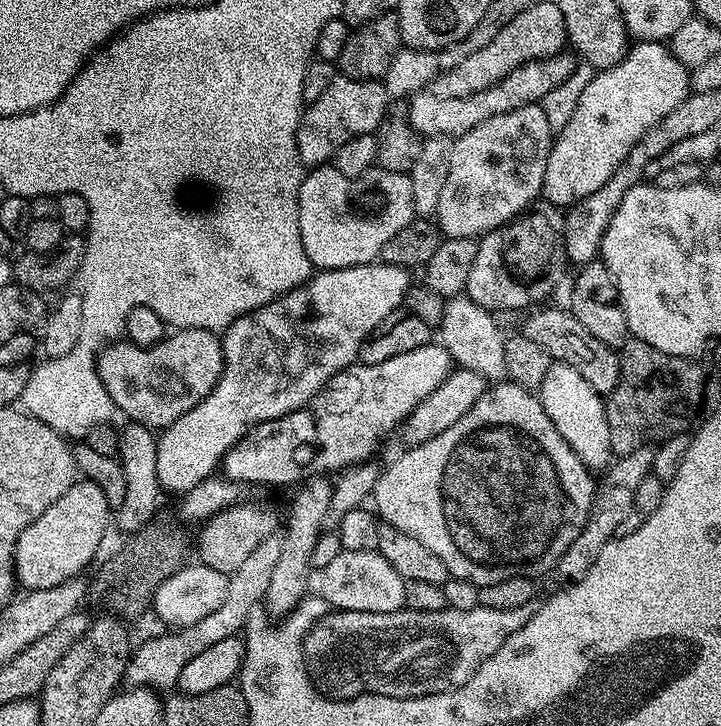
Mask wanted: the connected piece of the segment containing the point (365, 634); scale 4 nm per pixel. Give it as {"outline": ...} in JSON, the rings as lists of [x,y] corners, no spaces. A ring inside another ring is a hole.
{"outline":[[[532,604],[518,610],[440,610],[419,612],[403,607],[394,612],[346,612],[329,614],[317,620],[304,639],[304,656],[320,692],[337,700],[349,700],[355,696],[389,696],[404,700],[407,696],[432,696],[436,692],[448,692],[468,683],[468,679],[480,669],[482,662],[490,658],[534,614]]]}

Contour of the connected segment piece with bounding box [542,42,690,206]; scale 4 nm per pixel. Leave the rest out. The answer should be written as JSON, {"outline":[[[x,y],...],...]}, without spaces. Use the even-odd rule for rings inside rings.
{"outline":[[[636,42],[628,49],[627,55],[618,66],[597,71],[596,77],[586,86],[574,115],[570,122],[555,133],[550,158],[546,158],[546,178],[544,179],[543,199],[552,206],[571,206],[582,198],[594,194],[622,166],[626,154],[654,126],[654,122],[662,122],[678,102],[690,95],[690,72],[678,58],[674,58],[671,47],[660,42]]]}

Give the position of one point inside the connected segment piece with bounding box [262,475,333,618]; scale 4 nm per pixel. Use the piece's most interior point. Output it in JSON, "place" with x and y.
{"place":[289,580]}

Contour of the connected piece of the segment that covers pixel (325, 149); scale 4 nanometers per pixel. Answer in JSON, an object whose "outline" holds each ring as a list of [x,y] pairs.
{"outline":[[[343,74],[337,75],[329,88],[313,104],[307,105],[301,115],[296,131],[300,163],[308,170],[318,168],[329,163],[339,148],[350,142],[350,138],[375,133],[389,115],[388,103],[388,91],[380,80],[355,80]]]}

